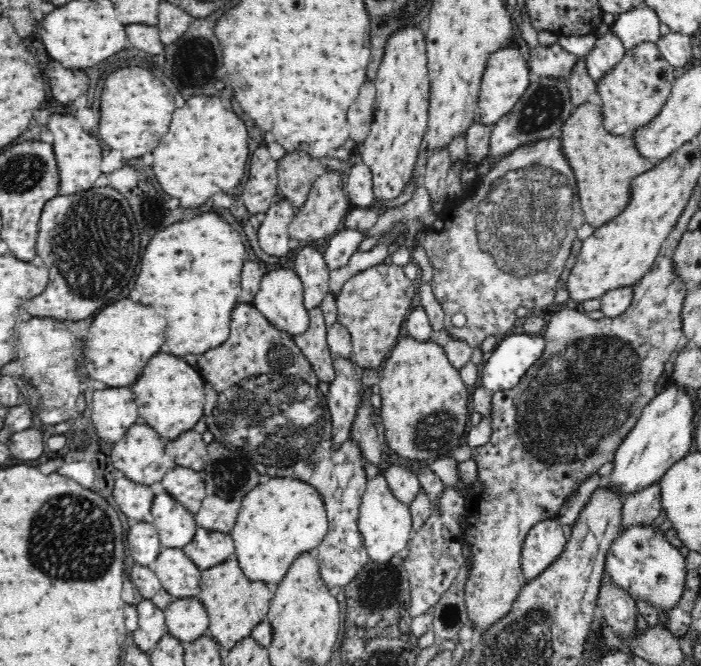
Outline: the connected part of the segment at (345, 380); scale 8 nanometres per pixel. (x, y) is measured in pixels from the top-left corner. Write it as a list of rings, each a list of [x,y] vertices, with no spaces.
[[[350,359],[333,360],[335,378],[329,383],[327,410],[331,418],[331,445],[338,450],[351,438],[352,424],[360,406],[361,371]]]

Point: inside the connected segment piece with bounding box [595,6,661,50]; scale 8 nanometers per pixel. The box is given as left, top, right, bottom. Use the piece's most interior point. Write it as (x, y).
(633, 27)

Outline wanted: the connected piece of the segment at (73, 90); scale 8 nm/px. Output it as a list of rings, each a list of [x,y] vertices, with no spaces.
[[[56,60],[48,62],[48,66],[44,70],[44,76],[48,78],[48,84],[52,88],[54,98],[58,102],[62,102],[62,104],[68,104],[68,102],[76,100],[90,86],[86,82],[86,76],[80,70],[68,70],[60,62],[56,62]]]

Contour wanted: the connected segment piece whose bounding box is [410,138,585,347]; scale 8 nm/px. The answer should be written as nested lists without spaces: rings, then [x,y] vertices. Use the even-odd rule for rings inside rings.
[[[548,138],[537,141],[536,143],[526,144],[514,150],[511,154],[503,157],[498,163],[493,164],[490,161],[490,156],[486,156],[476,166],[476,178],[474,182],[462,196],[453,199],[445,208],[437,214],[436,221],[427,228],[424,237],[414,240],[410,246],[421,244],[426,251],[428,260],[433,268],[433,281],[431,282],[433,293],[442,305],[444,311],[445,330],[450,333],[450,336],[466,341],[471,347],[480,347],[482,341],[487,336],[500,337],[502,334],[506,336],[506,332],[514,326],[516,322],[516,310],[520,306],[524,306],[532,311],[544,312],[548,305],[554,304],[556,300],[556,288],[559,280],[559,275],[564,266],[569,264],[572,257],[571,248],[572,241],[576,238],[576,231],[578,231],[585,224],[585,217],[581,212],[580,201],[578,196],[578,187],[576,186],[576,177],[574,171],[570,168],[570,163],[566,159],[562,149],[562,142],[560,139]],[[454,314],[464,314],[466,316],[466,324],[464,326],[456,327],[452,325],[451,321]]]

